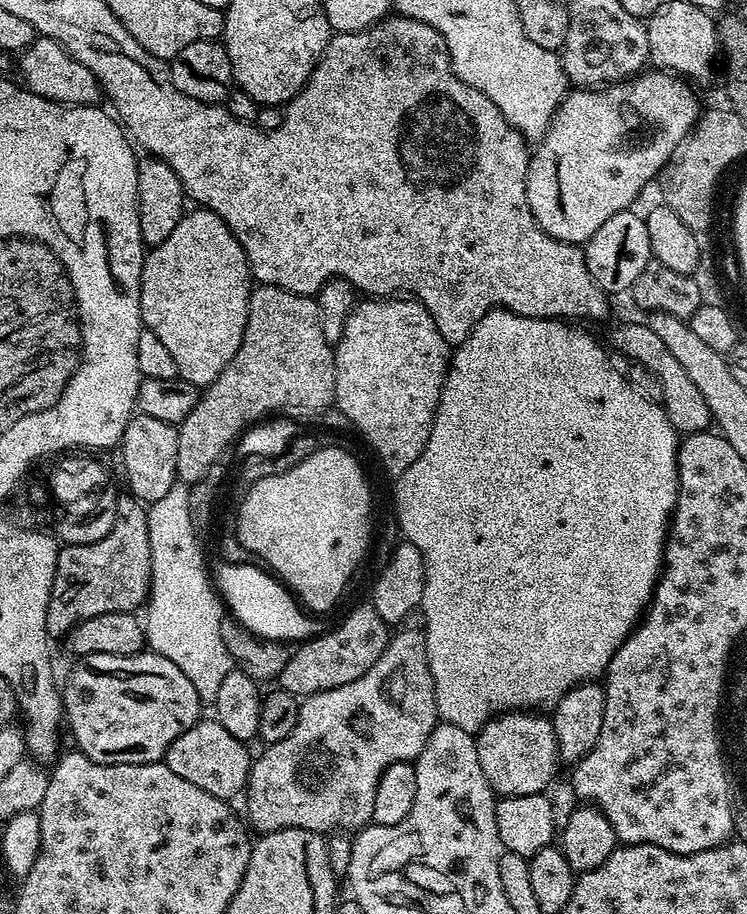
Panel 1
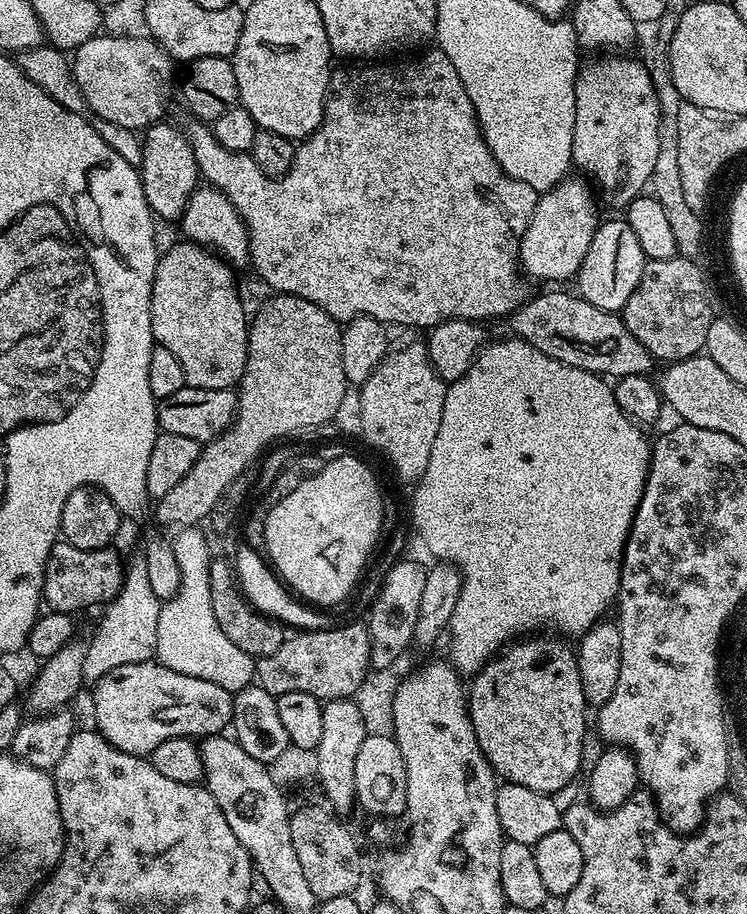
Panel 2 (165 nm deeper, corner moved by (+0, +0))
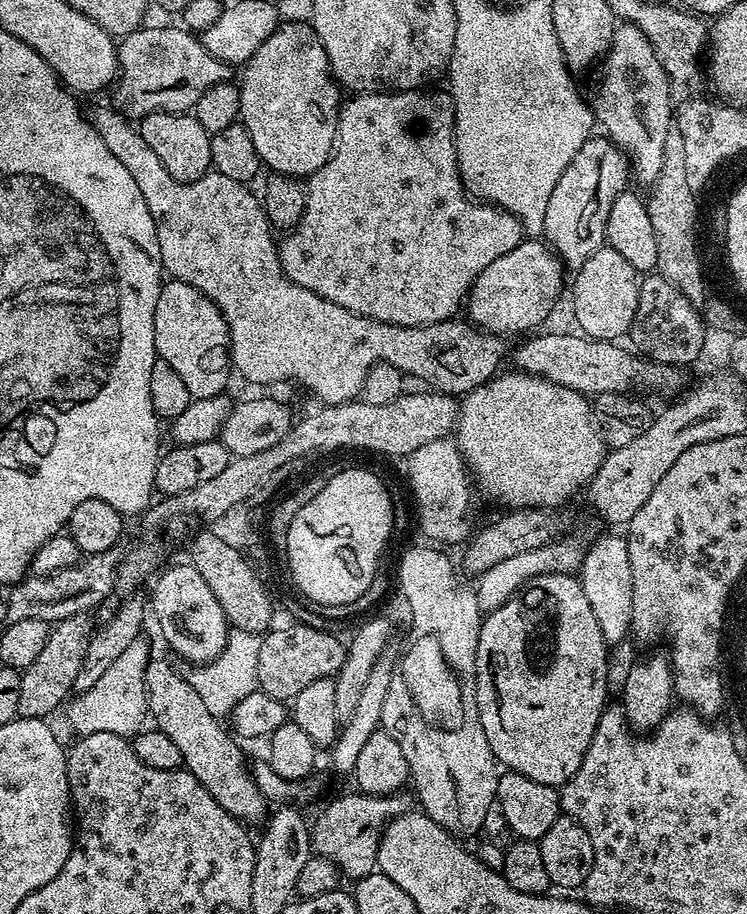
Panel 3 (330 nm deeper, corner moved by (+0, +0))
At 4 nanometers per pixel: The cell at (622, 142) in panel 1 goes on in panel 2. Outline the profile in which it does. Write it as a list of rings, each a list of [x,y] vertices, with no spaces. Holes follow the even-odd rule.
[[[572,179],[561,180],[537,199],[534,214],[524,228],[524,236],[520,240],[520,265],[538,280],[571,281],[582,266],[582,258],[586,258],[586,250],[590,250],[590,242],[596,233],[598,219],[596,220],[596,200],[592,197],[593,185],[587,179]]]

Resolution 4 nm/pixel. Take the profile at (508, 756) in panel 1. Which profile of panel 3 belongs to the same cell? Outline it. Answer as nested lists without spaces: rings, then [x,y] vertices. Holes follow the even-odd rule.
[[[547,572],[541,576],[535,576],[506,603],[483,617],[476,651],[478,714],[482,718],[482,730],[486,730],[486,742],[490,742],[490,750],[507,771],[526,774],[526,778],[534,778],[534,782],[542,782],[546,786],[556,788],[564,785],[574,774],[574,770],[582,766],[582,758],[590,746],[590,738],[594,738],[598,718],[603,714],[610,700],[608,697],[608,652],[610,652],[610,646],[602,638],[602,630],[598,627],[598,618],[594,618],[594,610],[590,610],[586,590],[582,590],[580,581],[575,575],[566,572]]]

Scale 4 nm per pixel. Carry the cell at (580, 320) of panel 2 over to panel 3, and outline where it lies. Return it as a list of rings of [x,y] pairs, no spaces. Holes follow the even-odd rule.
[[[111,106],[105,108],[96,108],[90,112],[92,128],[98,130],[98,138],[102,138],[102,142],[106,142],[110,154],[114,154],[114,158],[118,158],[118,162],[122,162],[122,166],[126,166],[130,178],[134,178],[134,183],[138,185],[138,190],[142,190],[142,198],[146,198],[146,206],[150,210],[150,218],[154,218],[154,230],[158,234],[158,250],[160,251],[160,267],[173,280],[181,280],[190,286],[194,286],[205,296],[210,298],[210,302],[214,302],[214,306],[218,306],[218,310],[222,314],[222,318],[228,327],[230,334],[230,364],[233,369],[240,371],[240,376],[244,380],[249,380],[252,384],[280,384],[283,380],[293,380],[296,384],[301,384],[304,388],[309,388],[314,395],[321,401],[321,405],[330,404],[346,404],[349,400],[355,400],[360,395],[366,374],[376,364],[389,364],[394,366],[405,377],[421,380],[421,385],[427,386],[433,392],[446,392],[449,396],[459,397],[461,394],[467,394],[474,391],[478,386],[487,384],[493,376],[497,375],[498,369],[501,367],[500,359],[504,356],[504,340],[503,335],[494,332],[485,332],[483,328],[476,327],[471,322],[463,324],[460,318],[451,320],[443,320],[437,324],[427,324],[426,326],[414,326],[407,328],[406,326],[398,326],[397,324],[387,324],[381,320],[375,320],[369,316],[362,314],[354,314],[350,310],[346,310],[342,306],[338,306],[334,302],[330,302],[326,298],[322,298],[318,294],[314,294],[310,290],[306,290],[306,286],[298,286],[294,282],[290,282],[286,278],[286,274],[282,270],[282,262],[280,261],[280,250],[278,247],[277,237],[274,235],[274,229],[268,223],[267,215],[262,207],[261,201],[251,191],[249,185],[234,182],[234,178],[226,178],[222,174],[218,174],[214,170],[209,170],[202,178],[198,178],[194,182],[178,182],[174,178],[170,178],[170,174],[166,170],[166,166],[162,166],[162,162],[158,162],[158,154],[154,154],[154,150],[150,150],[150,146],[146,146],[145,140],[142,138],[139,127],[127,116],[117,112]]]

